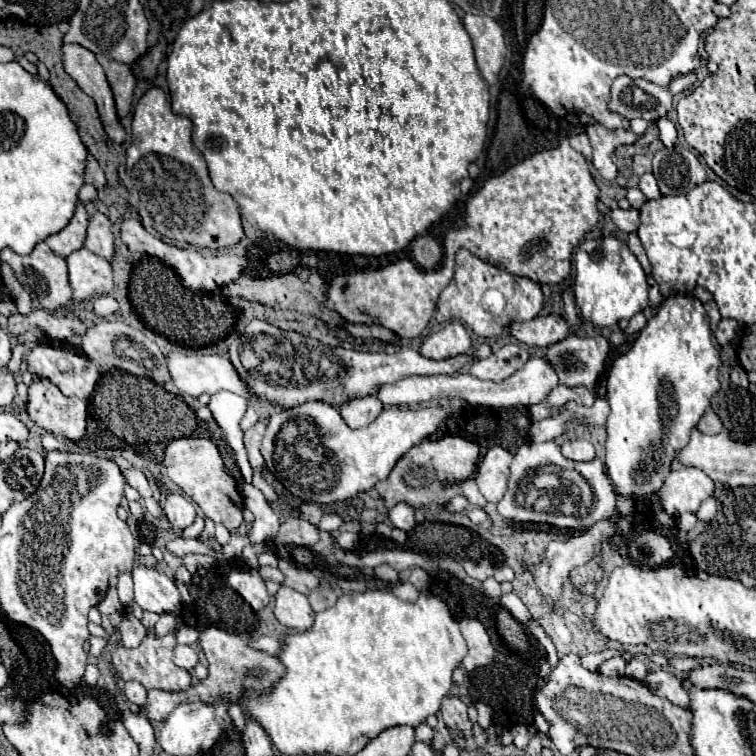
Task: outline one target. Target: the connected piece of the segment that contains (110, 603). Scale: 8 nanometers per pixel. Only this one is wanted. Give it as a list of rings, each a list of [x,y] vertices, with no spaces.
[[[108,588],[108,594],[106,594],[106,598],[98,604],[98,610],[102,612],[102,614],[112,614],[114,612],[114,600],[116,600],[116,588]]]

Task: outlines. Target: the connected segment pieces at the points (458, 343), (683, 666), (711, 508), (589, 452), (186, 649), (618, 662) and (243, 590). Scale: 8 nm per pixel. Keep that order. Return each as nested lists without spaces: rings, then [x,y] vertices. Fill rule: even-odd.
[[[448,322],[444,328],[434,332],[420,346],[420,354],[432,360],[446,360],[452,356],[468,354],[472,348],[472,338],[460,322]]]
[[[672,656],[668,658],[668,668],[676,674],[676,676],[682,676],[686,672],[690,672],[692,668],[696,668],[700,664],[698,658],[686,658],[686,656]]]
[[[710,496],[710,498],[706,498],[706,500],[700,504],[700,508],[698,508],[696,516],[698,516],[698,520],[710,522],[710,520],[716,516],[716,500],[714,500],[712,496]]]
[[[568,440],[562,444],[562,456],[576,462],[590,462],[596,458],[596,450],[588,440]]]
[[[176,646],[174,648],[174,664],[192,672],[194,666],[198,664],[198,654],[194,652],[192,646]]]
[[[614,656],[614,658],[610,658],[610,660],[606,660],[602,666],[600,666],[600,674],[604,674],[604,676],[624,676],[624,666],[626,666],[626,662],[624,662],[624,658],[620,658],[620,656]]]
[[[234,570],[228,574],[228,586],[232,590],[236,590],[256,612],[262,610],[264,606],[268,606],[270,596],[266,592],[266,586],[262,582],[262,578],[258,576],[256,570]]]

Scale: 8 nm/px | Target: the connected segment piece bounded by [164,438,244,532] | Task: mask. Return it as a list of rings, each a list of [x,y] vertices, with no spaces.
[[[178,438],[168,444],[164,452],[164,468],[168,478],[180,486],[204,512],[206,518],[224,524],[230,532],[240,528],[242,520],[242,506],[234,498],[242,498],[238,492],[236,478],[226,472],[222,456],[214,442],[206,438]]]

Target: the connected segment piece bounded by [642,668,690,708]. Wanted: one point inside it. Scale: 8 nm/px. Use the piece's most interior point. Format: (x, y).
(663, 683)

